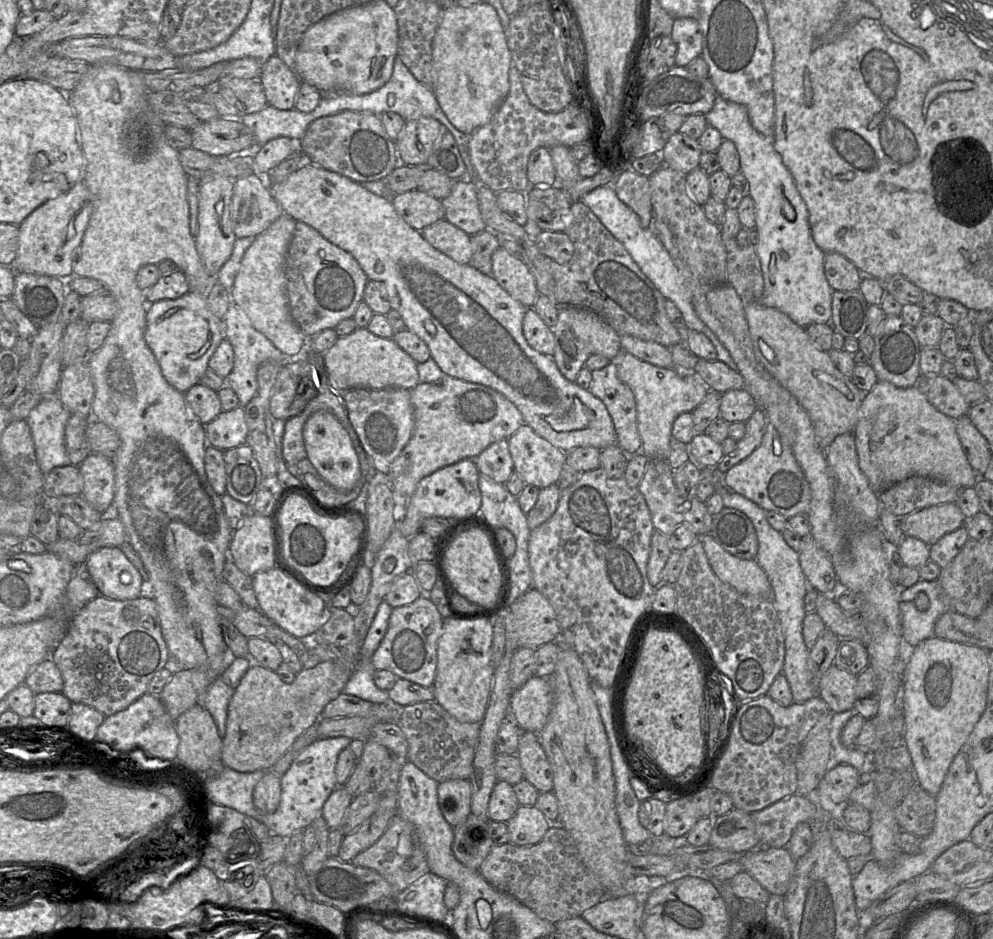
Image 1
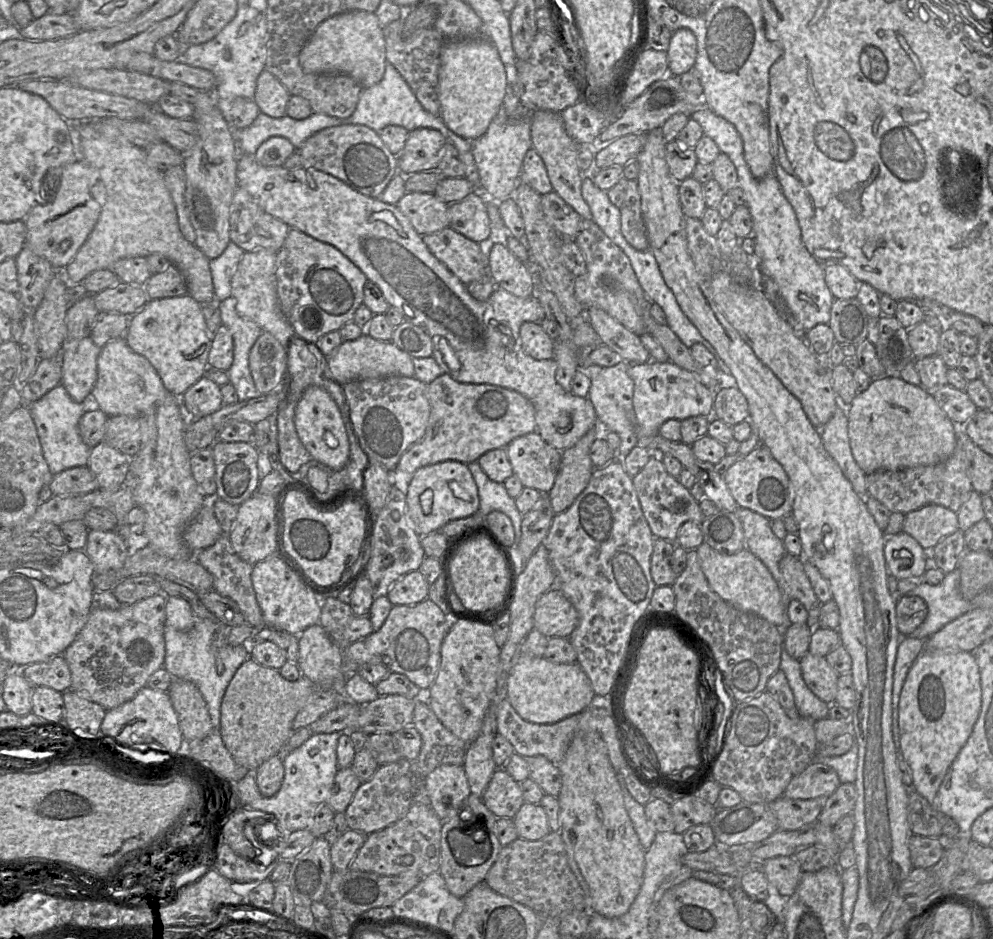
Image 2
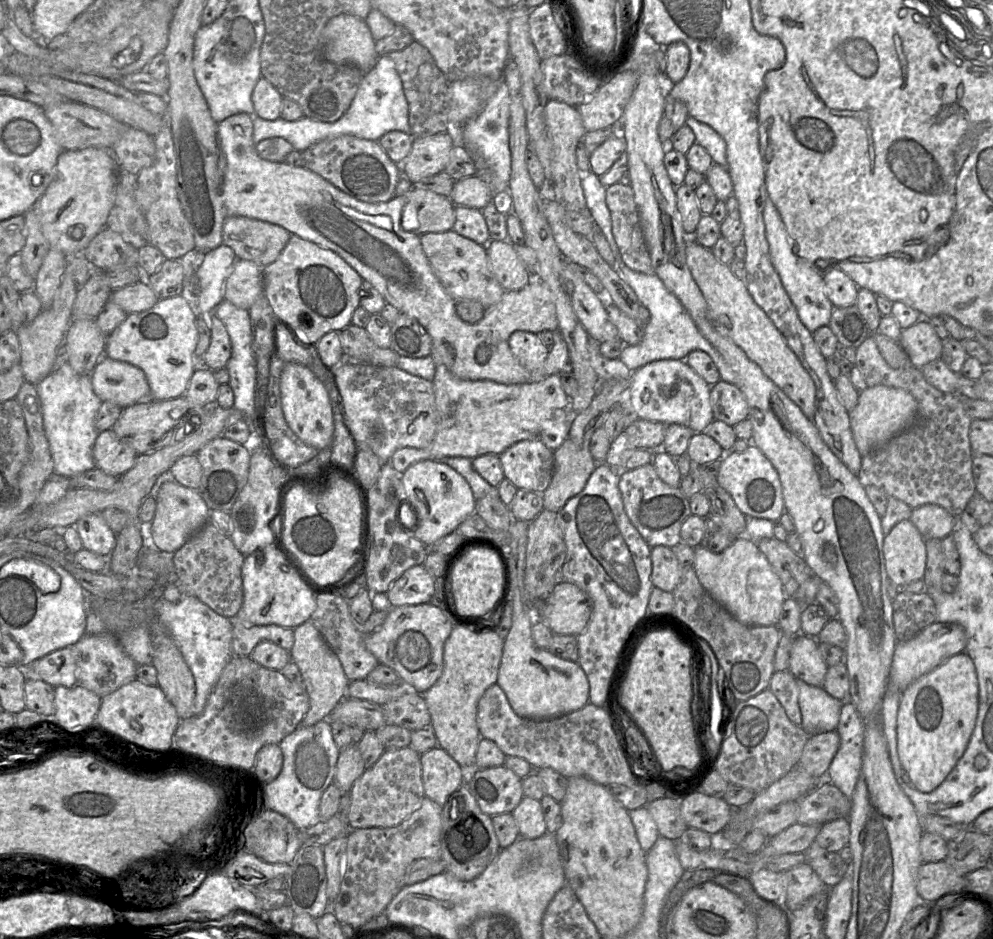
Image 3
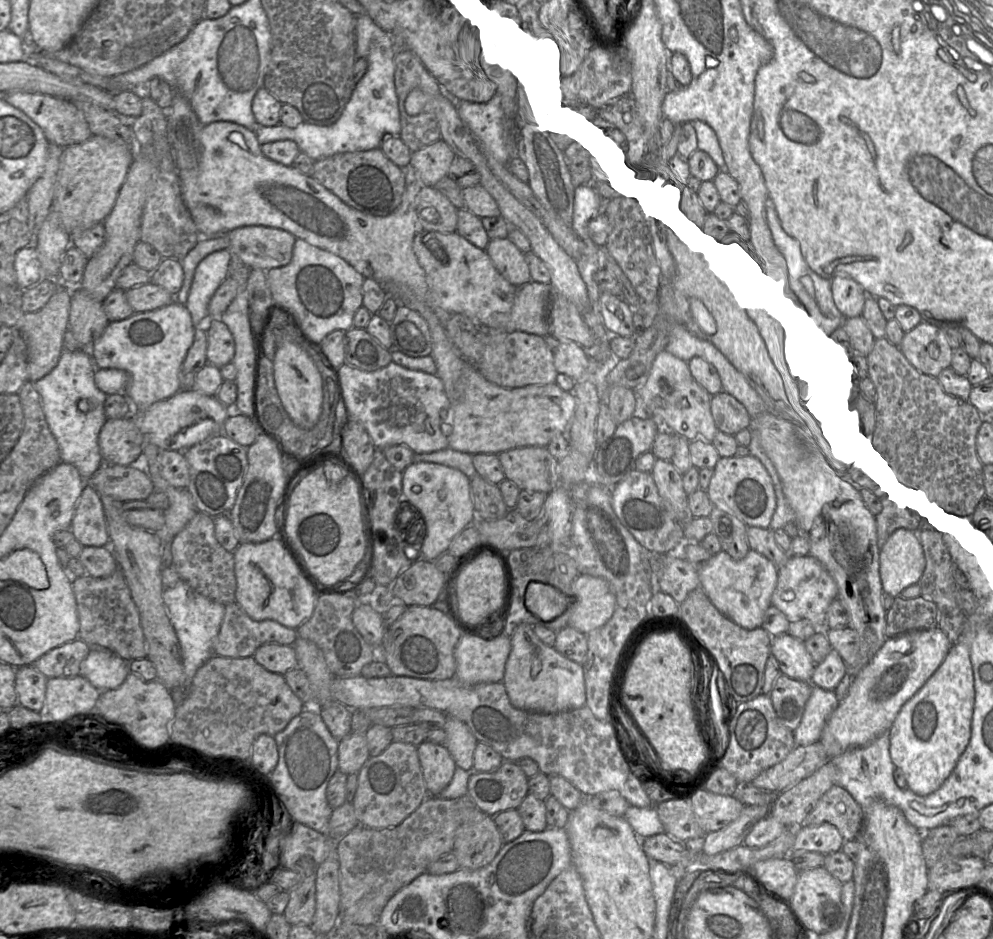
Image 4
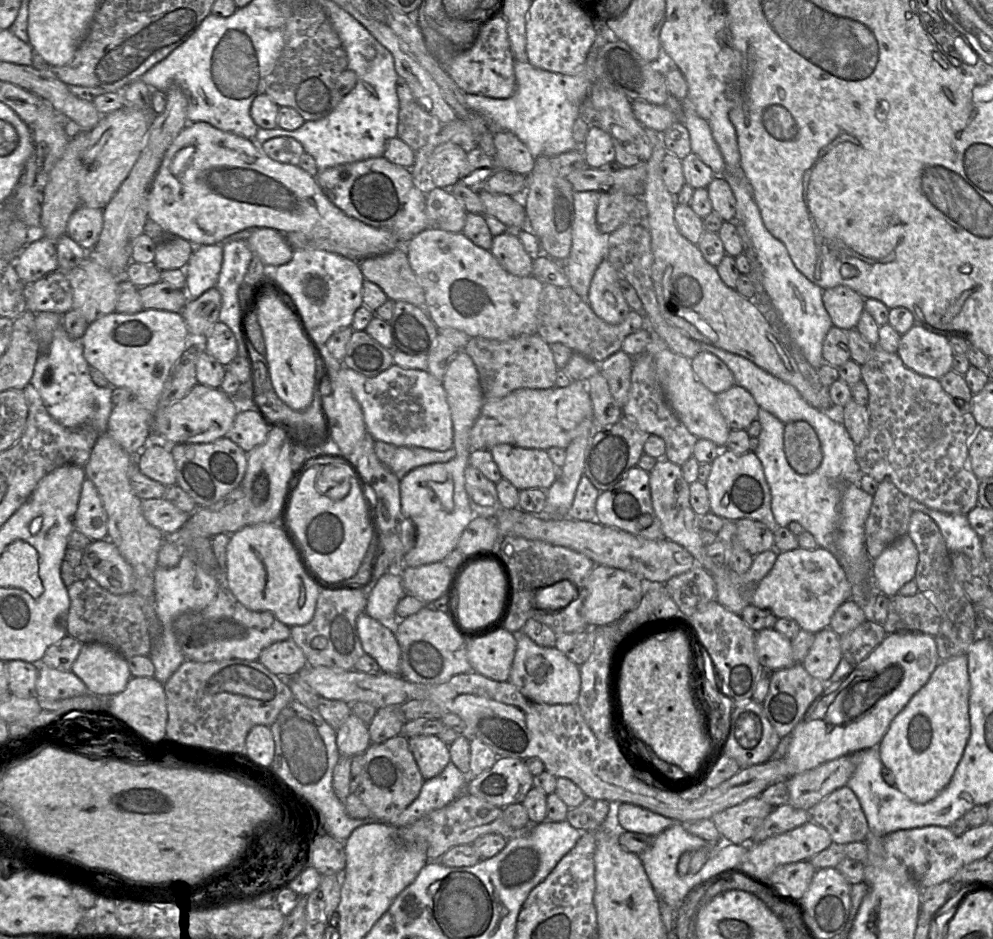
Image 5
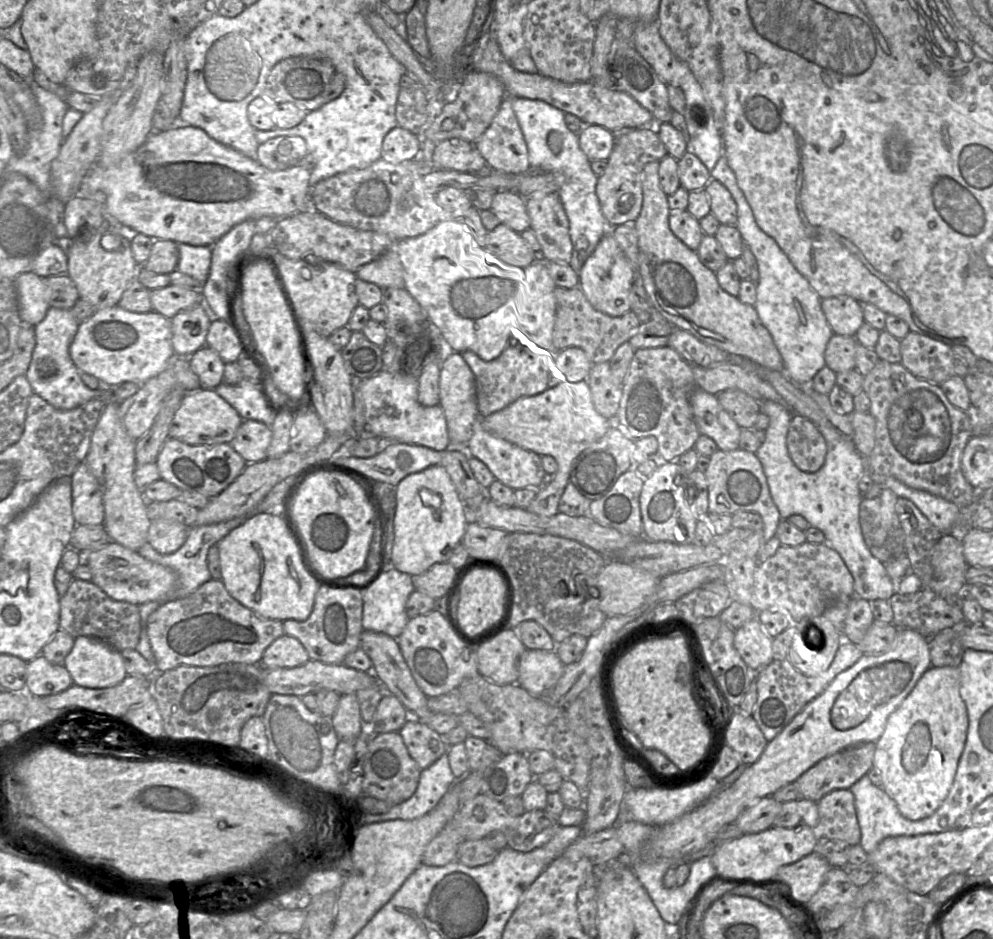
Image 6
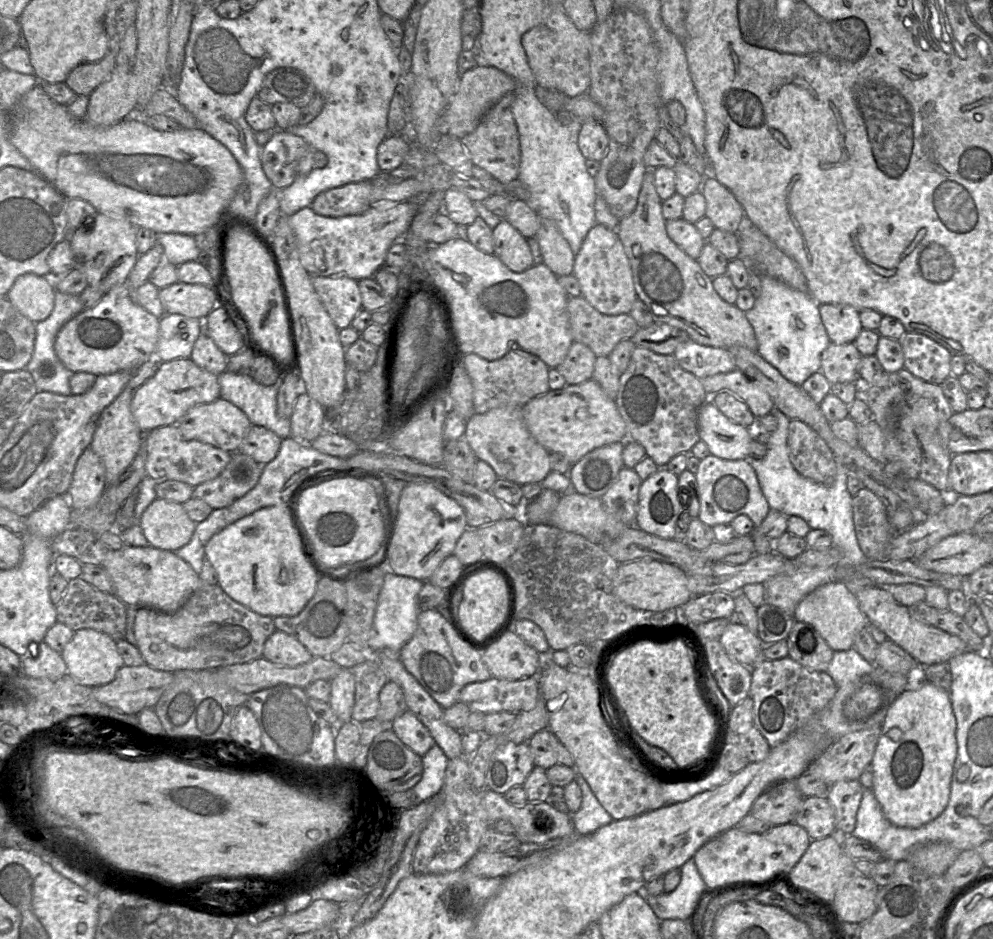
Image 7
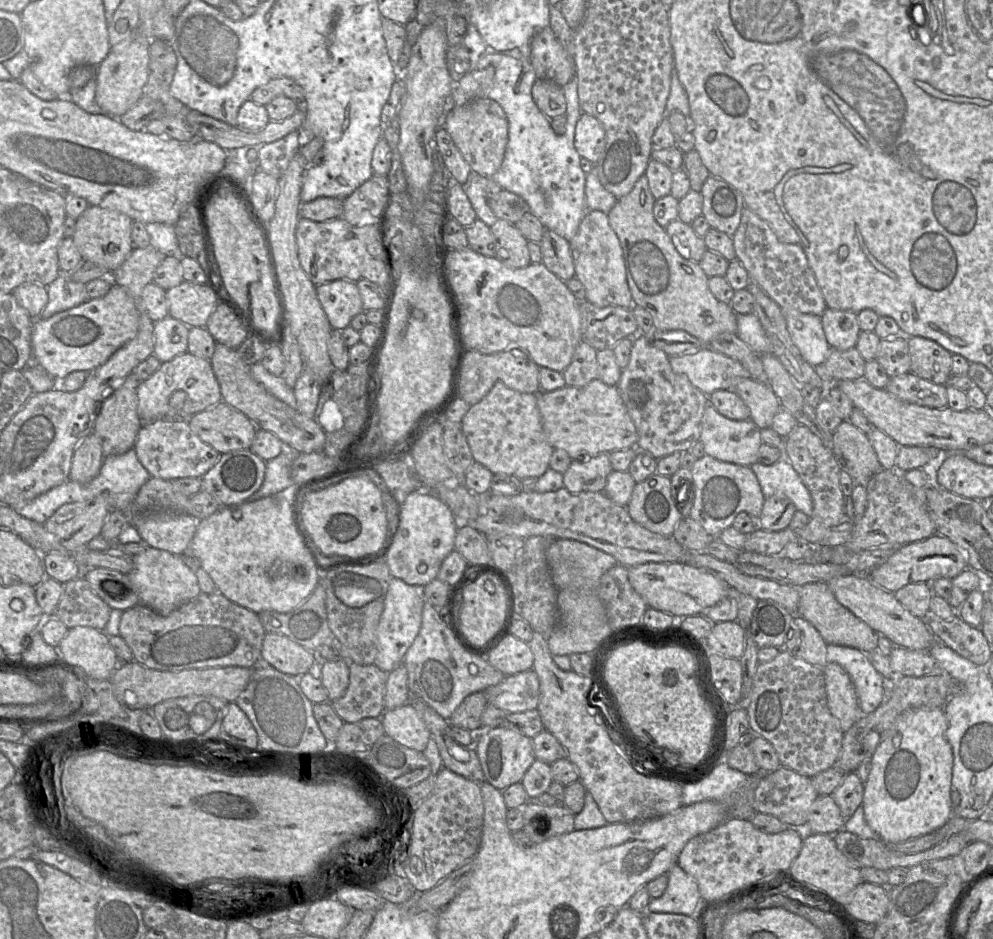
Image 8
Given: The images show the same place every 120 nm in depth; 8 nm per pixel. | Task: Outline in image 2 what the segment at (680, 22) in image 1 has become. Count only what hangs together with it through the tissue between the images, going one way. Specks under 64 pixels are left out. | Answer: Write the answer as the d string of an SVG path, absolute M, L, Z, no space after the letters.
M687 28L673 31L667 50L669 74L680 76L691 70L697 58L697 39Z

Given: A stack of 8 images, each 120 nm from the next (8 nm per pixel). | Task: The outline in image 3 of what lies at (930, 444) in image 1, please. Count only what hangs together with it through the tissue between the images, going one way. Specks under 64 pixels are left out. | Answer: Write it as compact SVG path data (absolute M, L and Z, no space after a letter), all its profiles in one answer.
M885 385L868 386L859 393L857 405L849 412L853 438L861 456L885 445L914 421L917 402L906 390Z

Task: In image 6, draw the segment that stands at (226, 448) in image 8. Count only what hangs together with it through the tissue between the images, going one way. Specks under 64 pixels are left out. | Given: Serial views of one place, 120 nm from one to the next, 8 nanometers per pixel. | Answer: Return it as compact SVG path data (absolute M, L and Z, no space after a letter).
M214 389L187 392L172 420L169 435L190 445L231 443L243 419Z

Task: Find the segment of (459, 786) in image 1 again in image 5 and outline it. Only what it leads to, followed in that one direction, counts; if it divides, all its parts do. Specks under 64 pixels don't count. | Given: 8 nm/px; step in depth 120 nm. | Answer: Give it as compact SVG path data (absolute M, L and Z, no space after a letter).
M435 735L414 736L408 744L424 780L439 775L451 761L449 746Z

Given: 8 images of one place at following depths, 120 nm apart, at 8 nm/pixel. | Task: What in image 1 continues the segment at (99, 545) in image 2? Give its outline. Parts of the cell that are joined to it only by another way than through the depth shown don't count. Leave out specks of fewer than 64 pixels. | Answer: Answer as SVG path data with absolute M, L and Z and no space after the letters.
M109 546L92 552L84 563L85 570L100 595L115 600L135 599L148 594L143 591L143 578L120 547Z

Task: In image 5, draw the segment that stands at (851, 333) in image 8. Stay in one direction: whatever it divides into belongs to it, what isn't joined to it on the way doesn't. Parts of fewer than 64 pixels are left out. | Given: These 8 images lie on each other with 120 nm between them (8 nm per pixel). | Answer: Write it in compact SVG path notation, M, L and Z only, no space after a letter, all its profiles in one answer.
M836 286L823 290L822 300L834 326L845 331L855 329L865 298L847 286Z

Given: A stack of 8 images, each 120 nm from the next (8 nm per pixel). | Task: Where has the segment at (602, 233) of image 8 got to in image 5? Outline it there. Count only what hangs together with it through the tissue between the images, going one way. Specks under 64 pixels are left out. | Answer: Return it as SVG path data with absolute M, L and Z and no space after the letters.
M605 258L593 275L587 297L594 313L612 325L622 323L631 310L622 294L620 278L621 275Z

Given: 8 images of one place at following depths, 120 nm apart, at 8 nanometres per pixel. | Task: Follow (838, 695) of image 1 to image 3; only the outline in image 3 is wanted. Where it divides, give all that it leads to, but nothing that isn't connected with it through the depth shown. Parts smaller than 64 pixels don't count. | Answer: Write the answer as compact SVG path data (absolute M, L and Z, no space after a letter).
M798 634L794 637L788 671L798 680L822 687L828 666L824 663L816 638Z

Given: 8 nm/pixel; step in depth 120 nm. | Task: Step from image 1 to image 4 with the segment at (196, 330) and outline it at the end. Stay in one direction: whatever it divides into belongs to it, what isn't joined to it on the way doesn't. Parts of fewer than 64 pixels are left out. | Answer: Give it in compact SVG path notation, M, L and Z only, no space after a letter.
M174 301L156 310L110 322L93 345L93 362L96 368L126 371L130 381L125 395L134 410L143 411L181 390L179 371L194 335L195 327L189 310L186 305Z

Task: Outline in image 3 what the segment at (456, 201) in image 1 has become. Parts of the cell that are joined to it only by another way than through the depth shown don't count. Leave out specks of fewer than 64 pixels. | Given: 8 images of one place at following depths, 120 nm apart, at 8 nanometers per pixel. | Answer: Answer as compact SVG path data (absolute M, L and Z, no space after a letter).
M455 206L453 230L480 245L483 245L490 238L482 211L475 208Z

